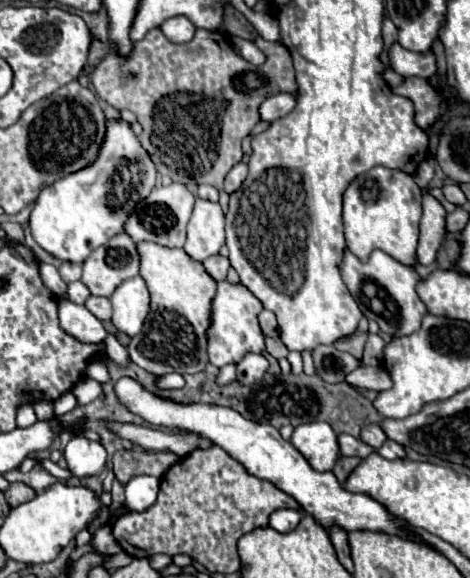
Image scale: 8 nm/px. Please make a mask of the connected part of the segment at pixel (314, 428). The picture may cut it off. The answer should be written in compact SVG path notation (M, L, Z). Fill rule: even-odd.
M308 422L306 426L298 426L290 442L318 472L330 472L340 458L338 436L326 422Z

